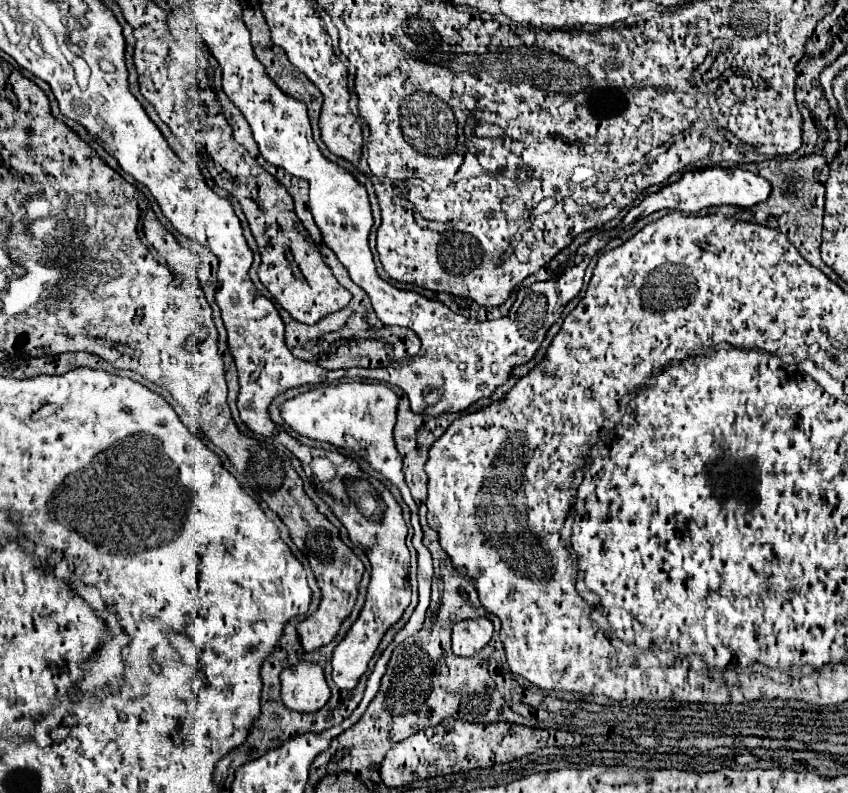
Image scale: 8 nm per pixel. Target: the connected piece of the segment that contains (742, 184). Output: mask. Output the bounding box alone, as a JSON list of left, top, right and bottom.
[618,168,768,230]

